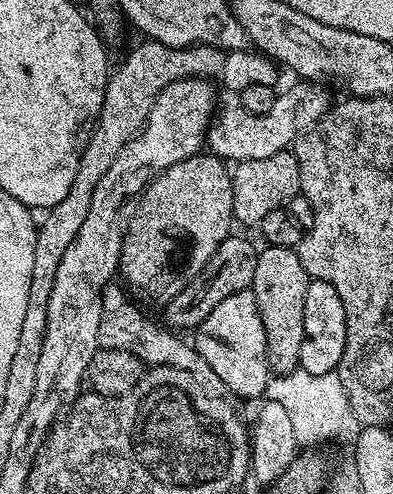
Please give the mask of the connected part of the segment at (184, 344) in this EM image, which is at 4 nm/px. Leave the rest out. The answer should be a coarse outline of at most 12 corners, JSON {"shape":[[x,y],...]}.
{"shape":[[118,283],[101,294],[98,347],[148,367],[215,372],[196,347],[155,325]]}

